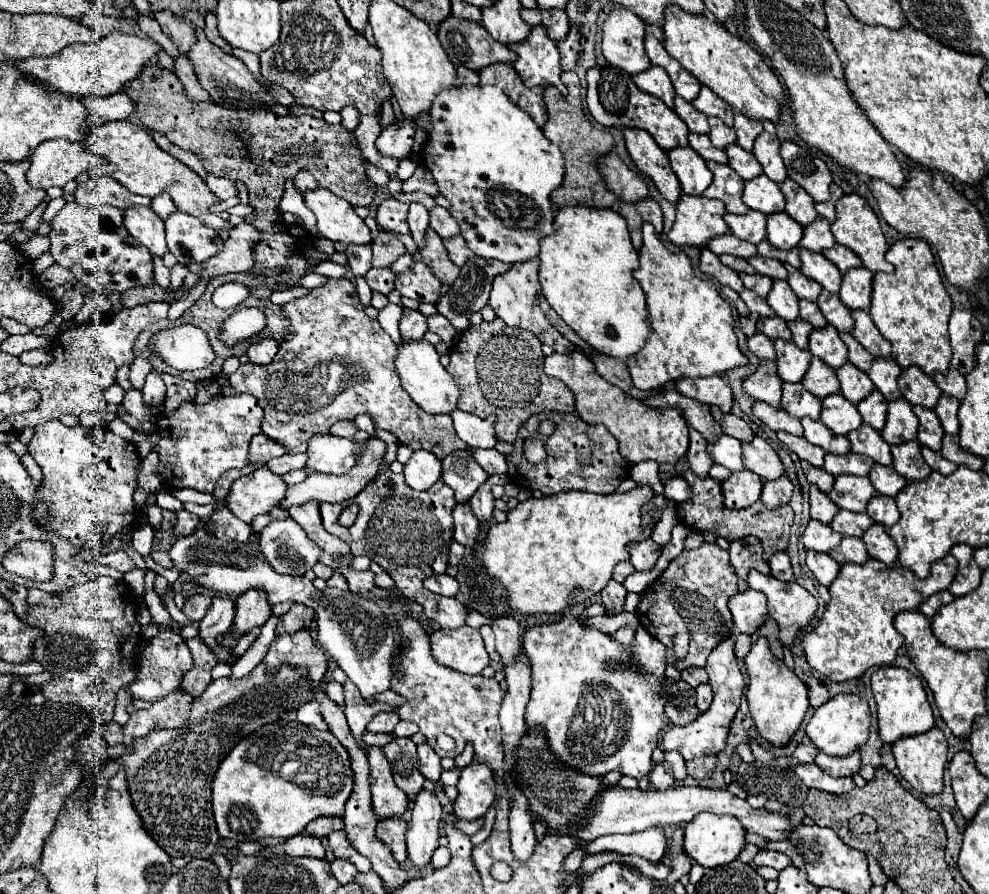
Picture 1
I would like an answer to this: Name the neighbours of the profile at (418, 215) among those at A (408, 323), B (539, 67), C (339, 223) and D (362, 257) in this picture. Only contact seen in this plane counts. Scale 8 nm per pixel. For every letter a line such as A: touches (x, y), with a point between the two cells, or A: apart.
A: apart
B: apart
C: apart
D: apart

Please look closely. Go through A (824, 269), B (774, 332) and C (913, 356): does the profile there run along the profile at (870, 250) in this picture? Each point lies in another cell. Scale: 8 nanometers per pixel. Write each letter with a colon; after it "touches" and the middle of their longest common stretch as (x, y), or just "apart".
A: apart
B: apart
C: touches (887, 261)

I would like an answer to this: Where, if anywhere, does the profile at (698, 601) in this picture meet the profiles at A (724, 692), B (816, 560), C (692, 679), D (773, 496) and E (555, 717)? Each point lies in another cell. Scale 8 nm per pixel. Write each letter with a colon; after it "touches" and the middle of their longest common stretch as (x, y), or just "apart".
A: touches (714, 648)
B: apart
C: touches (691, 667)
D: apart
E: touches (658, 641)

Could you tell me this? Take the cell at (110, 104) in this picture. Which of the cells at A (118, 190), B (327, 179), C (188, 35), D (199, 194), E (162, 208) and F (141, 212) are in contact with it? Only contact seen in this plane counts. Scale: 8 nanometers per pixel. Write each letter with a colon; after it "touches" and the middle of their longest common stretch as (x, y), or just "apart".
A: apart
B: touches (130, 99)
C: apart
D: touches (107, 122)
E: apart
F: apart

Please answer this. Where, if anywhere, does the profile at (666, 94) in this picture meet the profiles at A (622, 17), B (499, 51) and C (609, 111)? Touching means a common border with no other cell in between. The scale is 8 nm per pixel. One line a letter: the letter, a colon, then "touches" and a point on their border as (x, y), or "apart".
A: touches (641, 71)
B: apart
C: touches (650, 93)

